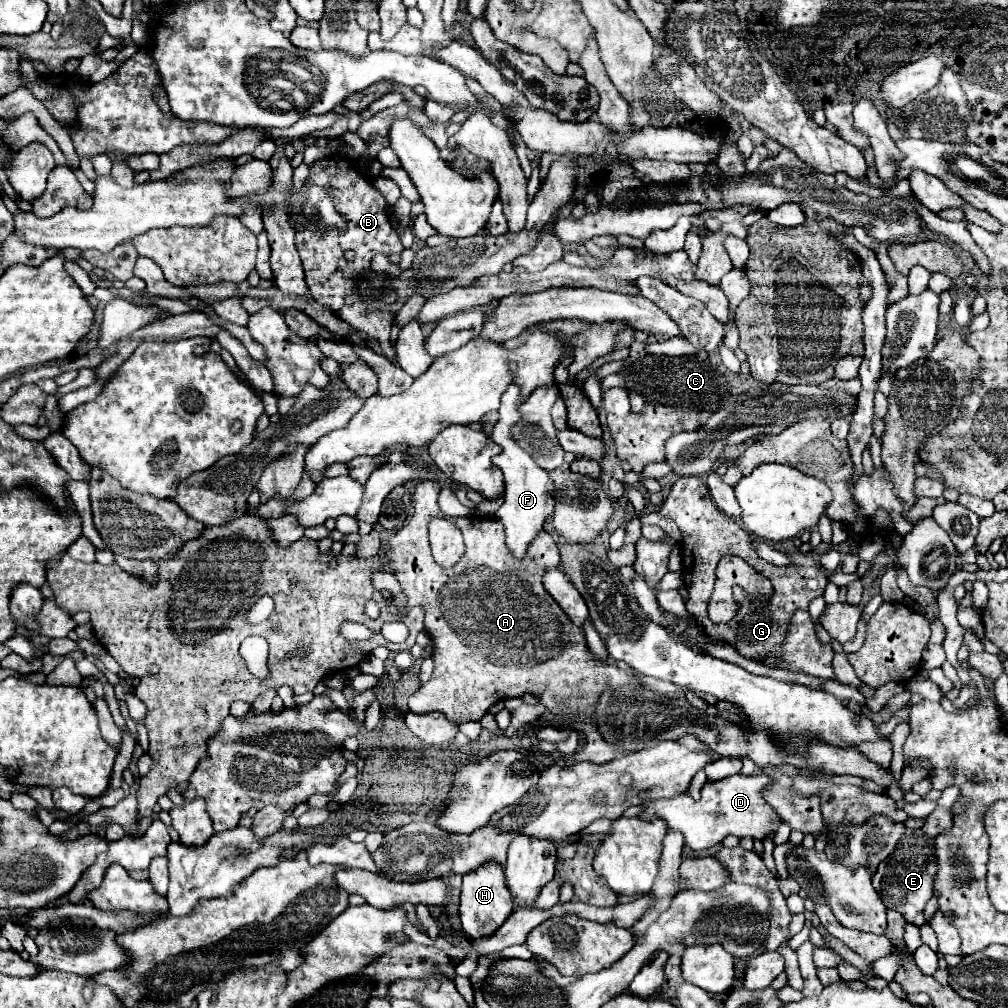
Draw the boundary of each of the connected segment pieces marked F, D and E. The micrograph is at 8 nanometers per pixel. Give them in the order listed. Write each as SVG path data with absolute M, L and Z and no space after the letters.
M510 384L506 388L506 392L502 394L502 404L498 408L500 420L494 424L494 432L492 432L492 440L498 446L502 446L502 452L498 456L494 456L494 464L504 472L504 480L506 480L504 504L498 508L496 518L504 524L506 544L516 558L522 558L526 554L528 544L542 530L544 520L550 518L552 510L554 510L554 498L552 498L554 484L550 480L550 474L544 468L540 468L536 464L536 460L532 460L532 456L524 448L520 448L516 438L512 436L512 426L516 422L520 422L520 404L522 402L524 402L524 398L520 394L520 386Z
M728 776L724 780L706 782L702 788L700 800L694 800L686 792L668 800L652 800L648 792L640 792L640 800L644 810L638 814L640 820L650 822L652 818L660 818L666 822L670 830L678 830L684 834L684 844L692 850L706 850L720 844L728 834L738 838L764 838L768 832L776 830L780 824L780 816L766 804L762 798L762 790L770 786L766 776Z
M906 828L902 838L898 840L892 856L880 862L872 882L876 892L880 894L886 908L896 910L904 916L906 922L922 926L926 902L934 894L934 876L936 876L936 852L934 838L930 838L922 828Z

